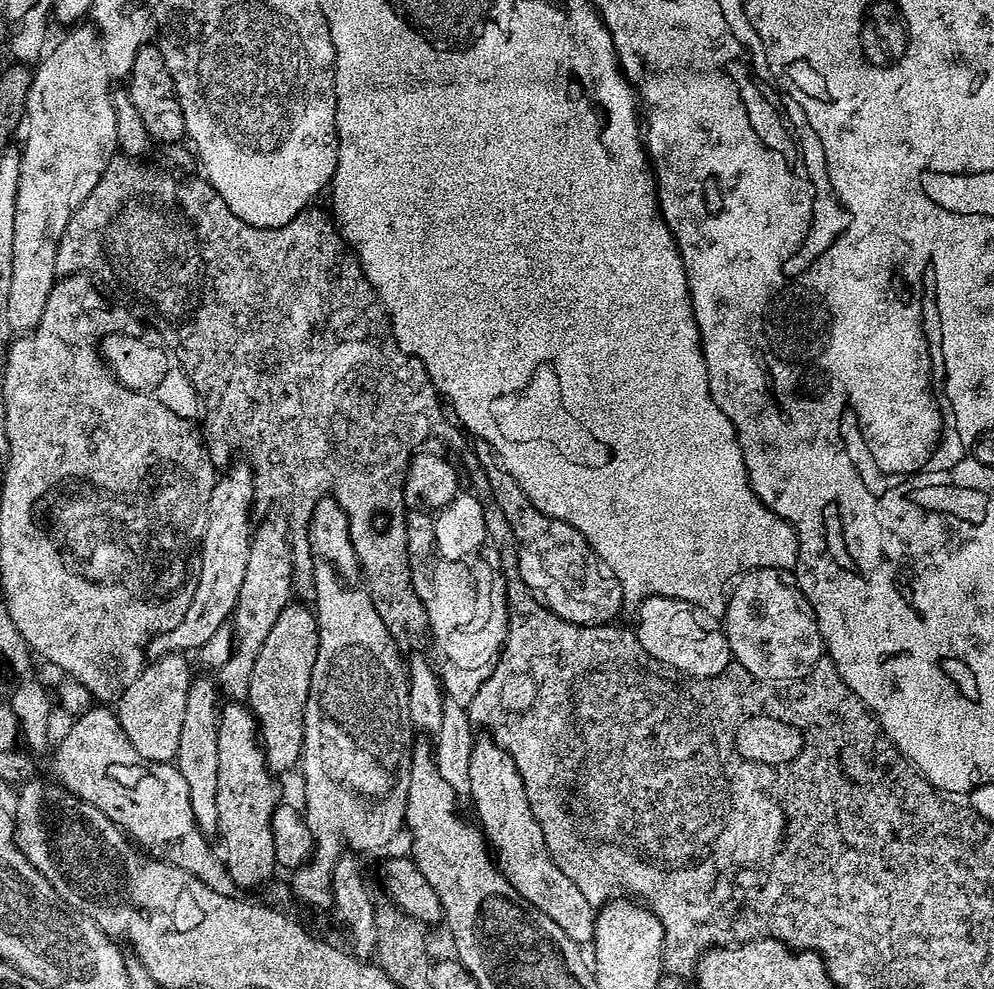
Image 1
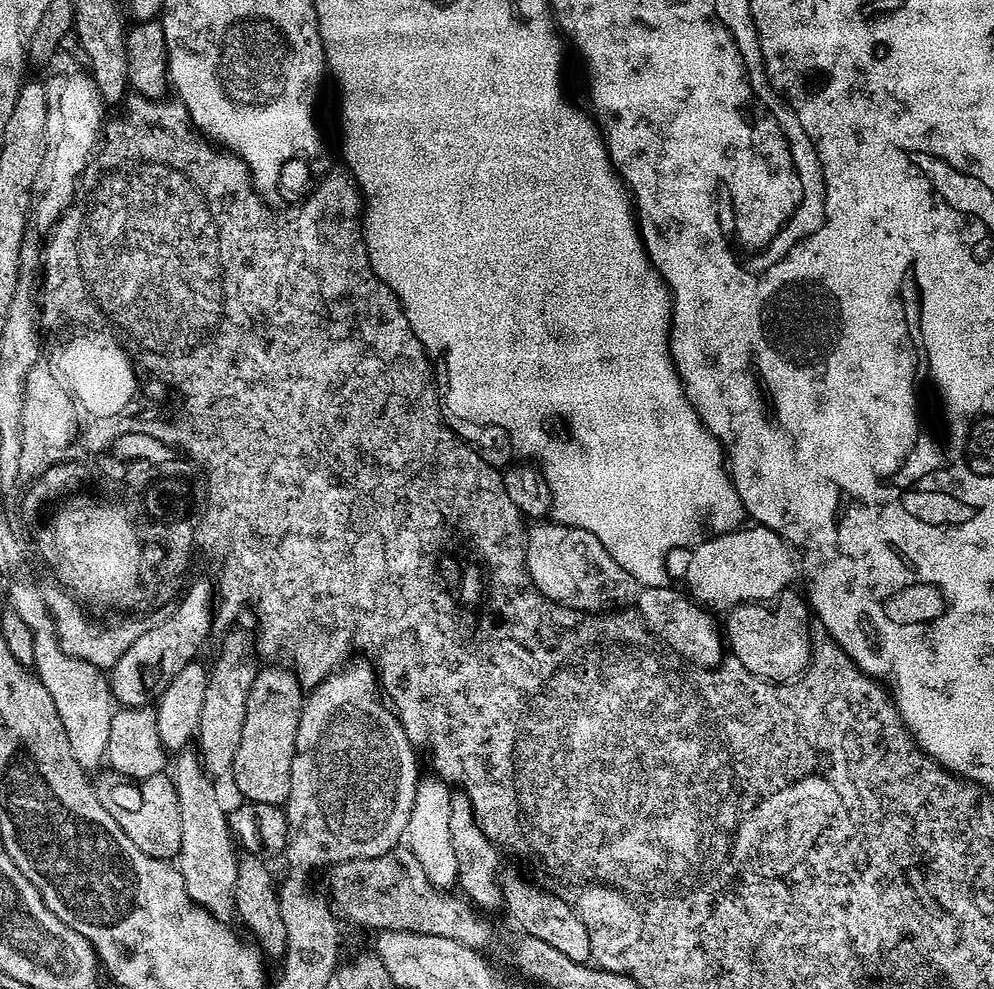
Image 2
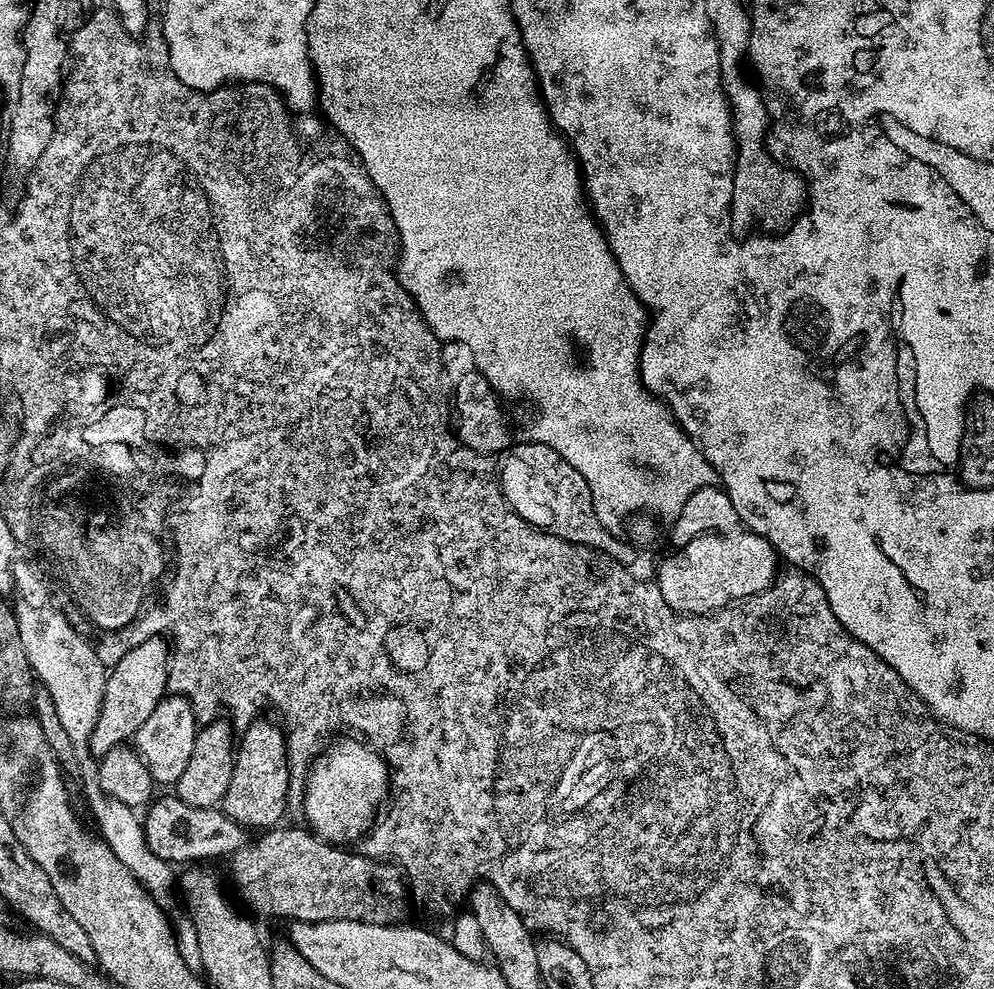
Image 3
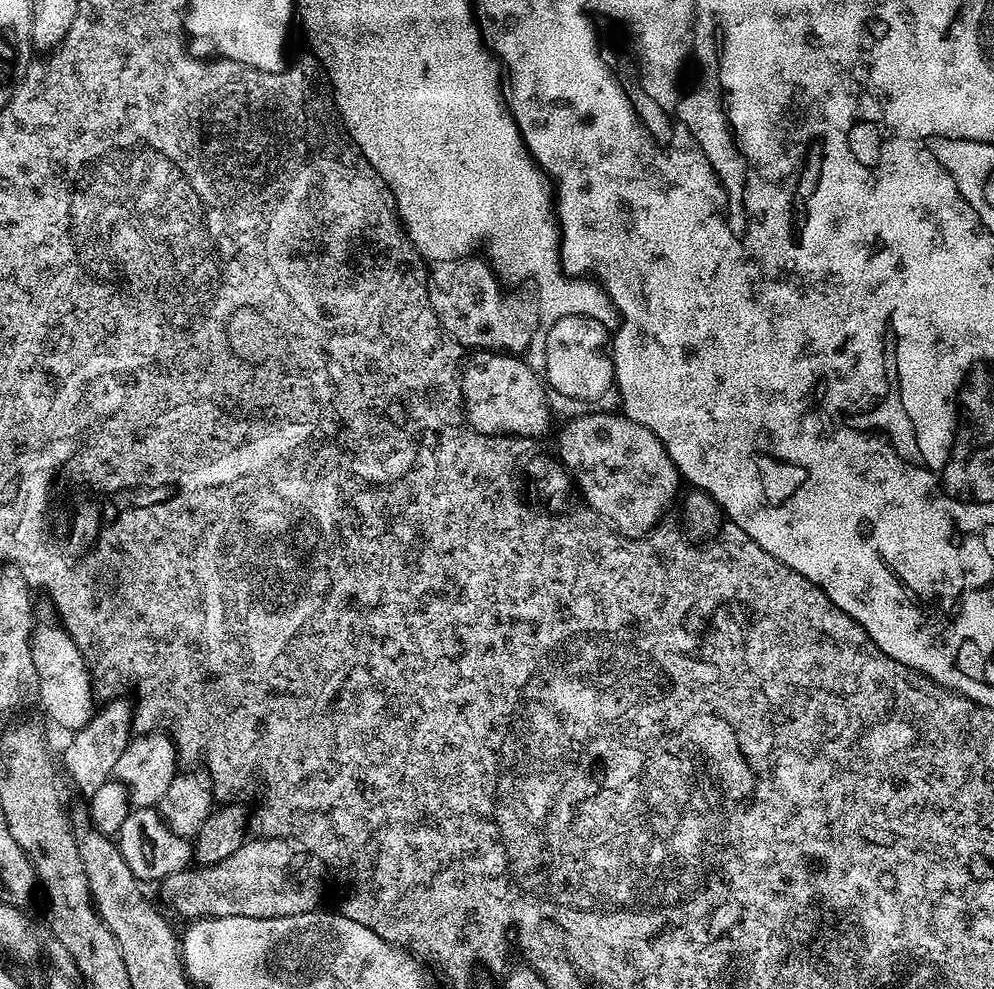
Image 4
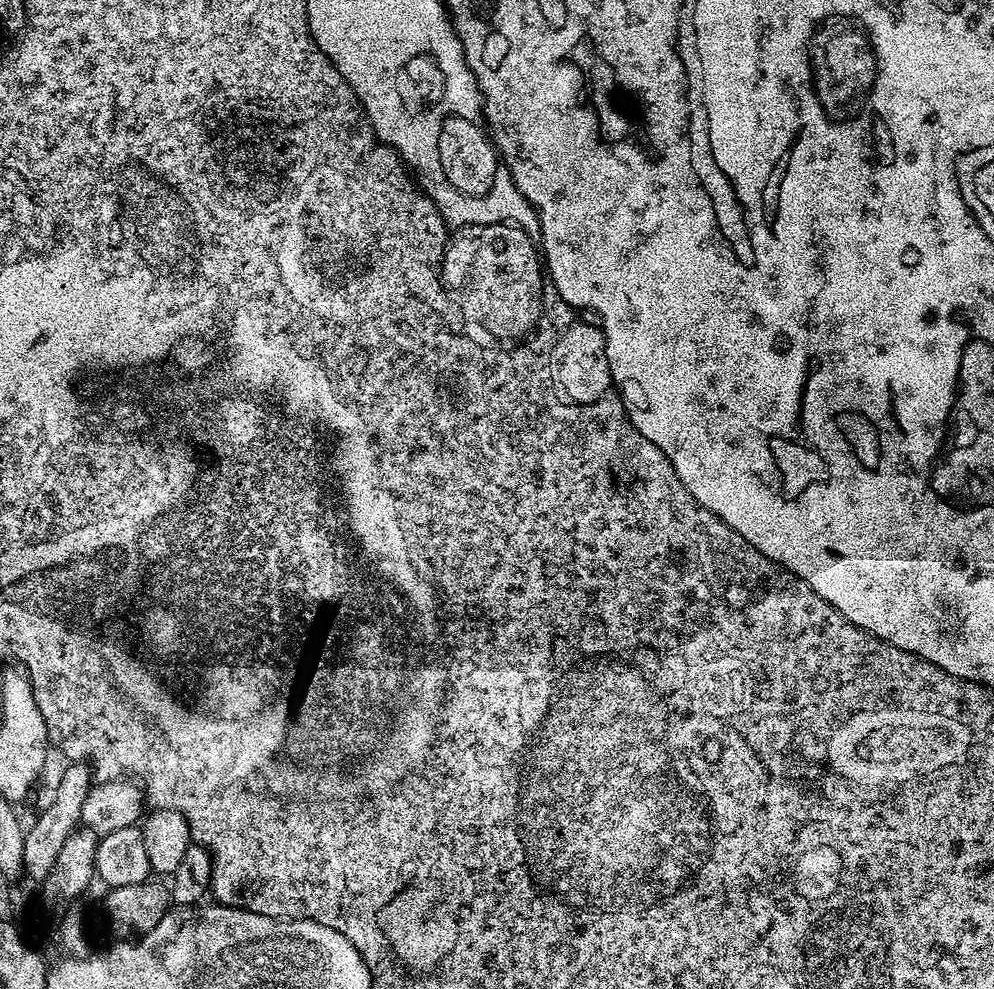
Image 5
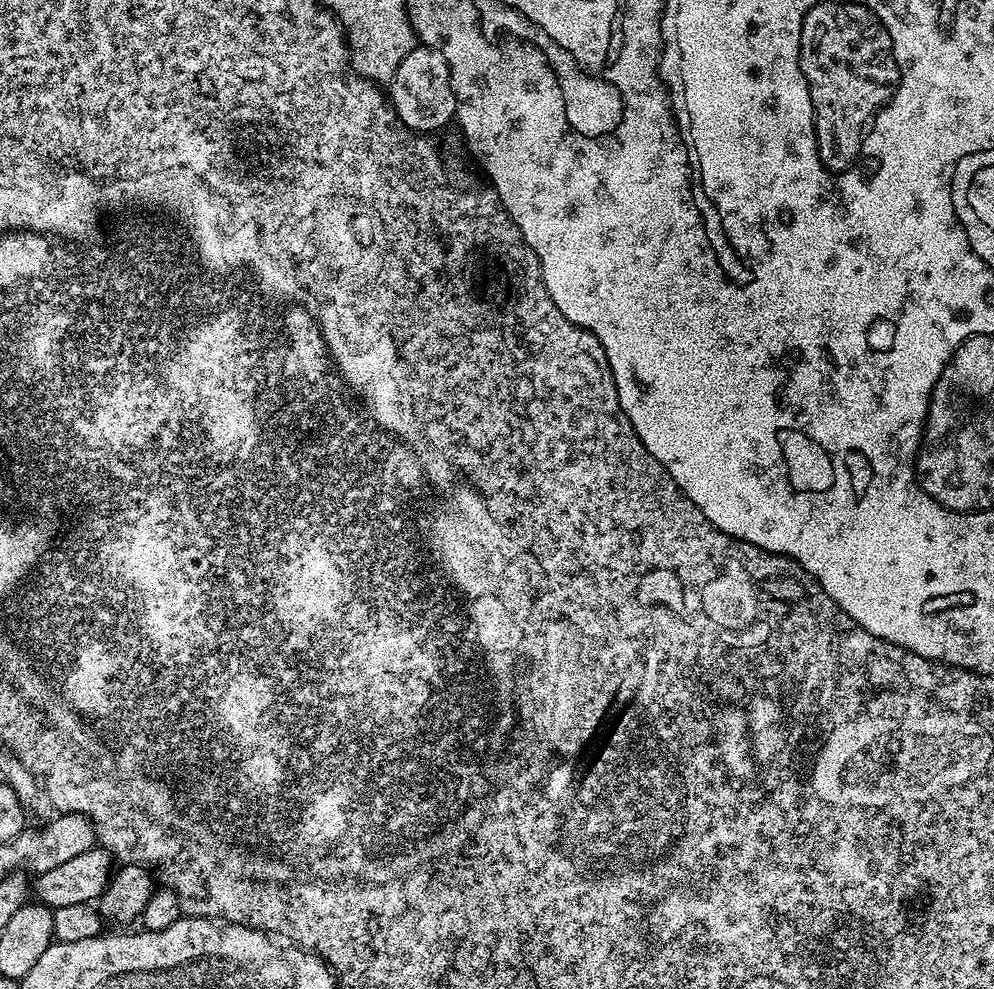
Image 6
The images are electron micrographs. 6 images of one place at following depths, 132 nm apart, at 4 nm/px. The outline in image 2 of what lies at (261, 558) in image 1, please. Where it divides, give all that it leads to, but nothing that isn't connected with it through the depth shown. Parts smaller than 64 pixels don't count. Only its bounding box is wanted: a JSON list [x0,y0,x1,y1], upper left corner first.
[194,632,258,777]

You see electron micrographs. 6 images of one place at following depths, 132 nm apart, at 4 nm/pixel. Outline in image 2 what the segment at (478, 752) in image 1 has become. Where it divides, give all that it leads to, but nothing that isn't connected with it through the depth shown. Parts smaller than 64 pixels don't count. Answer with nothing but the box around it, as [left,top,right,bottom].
[500,867,592,964]

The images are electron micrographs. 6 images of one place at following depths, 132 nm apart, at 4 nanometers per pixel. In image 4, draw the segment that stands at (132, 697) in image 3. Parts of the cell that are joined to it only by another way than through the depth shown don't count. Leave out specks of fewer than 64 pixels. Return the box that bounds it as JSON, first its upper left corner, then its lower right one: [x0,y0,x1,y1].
[62,698,133,798]

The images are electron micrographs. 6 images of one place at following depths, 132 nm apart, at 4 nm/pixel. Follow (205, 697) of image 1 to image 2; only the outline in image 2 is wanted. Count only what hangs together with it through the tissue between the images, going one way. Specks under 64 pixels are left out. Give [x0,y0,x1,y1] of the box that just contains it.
[170,746,240,922]

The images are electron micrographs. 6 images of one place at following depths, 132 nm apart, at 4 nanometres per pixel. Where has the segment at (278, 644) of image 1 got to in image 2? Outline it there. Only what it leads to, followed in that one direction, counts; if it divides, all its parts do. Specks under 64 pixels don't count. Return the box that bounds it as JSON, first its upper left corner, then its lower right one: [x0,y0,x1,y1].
[230,667,306,805]

